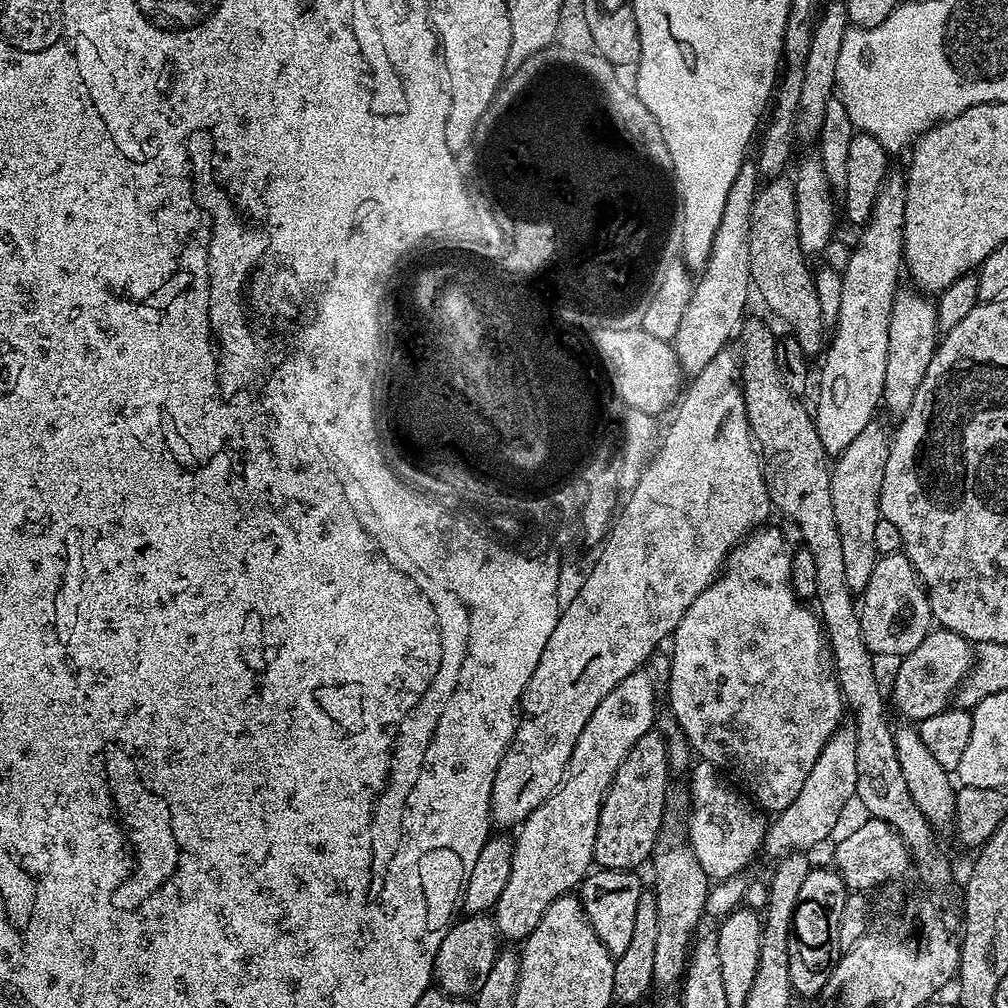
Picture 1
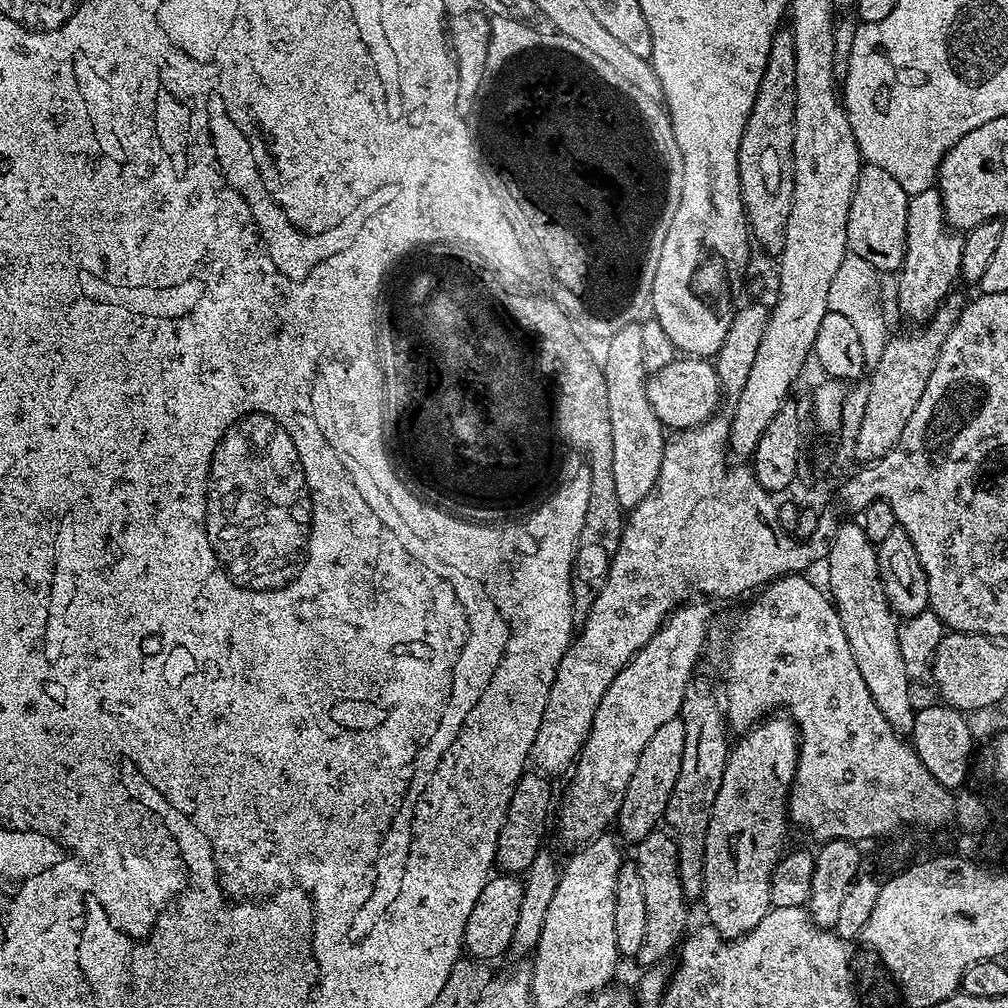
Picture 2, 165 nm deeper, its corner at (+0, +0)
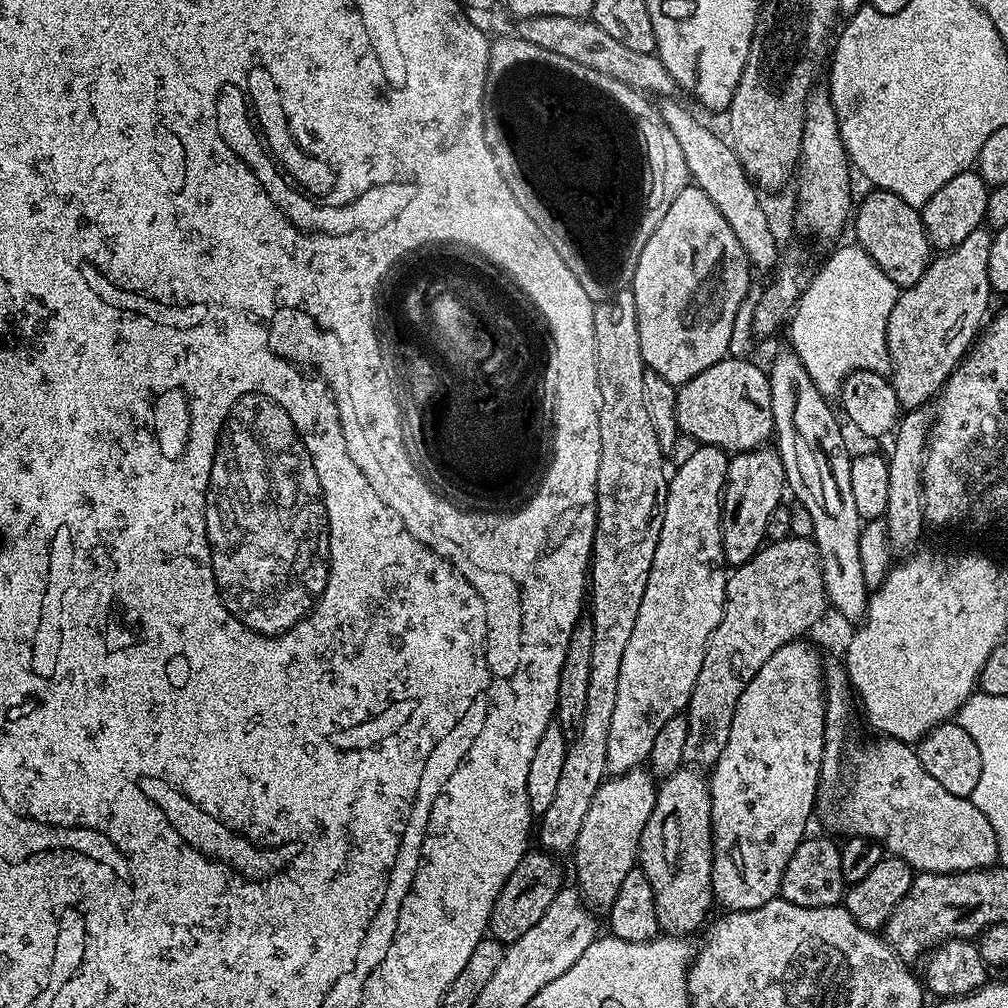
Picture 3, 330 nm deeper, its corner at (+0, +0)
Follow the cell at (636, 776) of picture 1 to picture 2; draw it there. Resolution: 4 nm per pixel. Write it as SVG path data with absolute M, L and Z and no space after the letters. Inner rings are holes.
M678 718L666 722L654 733L654 738L646 742L646 750L642 750L642 758L638 758L630 786L626 786L626 798L622 798L620 812L614 821L615 827L620 827L618 836L621 841L629 840L629 845L635 846L657 831L659 824L656 823L664 820L674 782L678 782L678 770L682 770L682 746L686 746L686 726Z

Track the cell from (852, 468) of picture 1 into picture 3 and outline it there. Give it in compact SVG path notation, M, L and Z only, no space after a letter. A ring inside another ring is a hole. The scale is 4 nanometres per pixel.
M987 227L976 228L974 234L969 234L964 241L958 242L958 246L941 251L928 265L926 274L922 274L922 278L918 278L914 286L903 289L897 295L894 310L890 310L890 318L886 326L886 342L890 379L901 409L925 407L929 403L928 399L932 395L933 399L943 389L961 360L968 355L972 345L976 343L982 325L989 315L988 303L994 299L988 269L992 238L993 233Z

